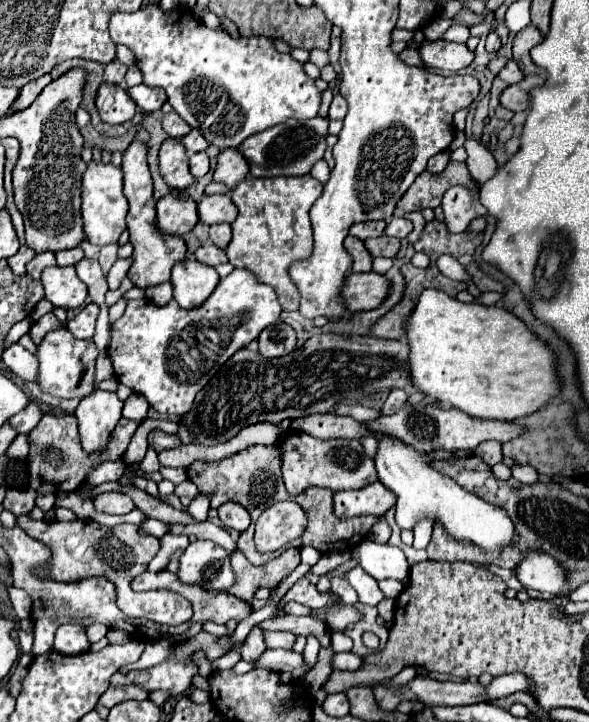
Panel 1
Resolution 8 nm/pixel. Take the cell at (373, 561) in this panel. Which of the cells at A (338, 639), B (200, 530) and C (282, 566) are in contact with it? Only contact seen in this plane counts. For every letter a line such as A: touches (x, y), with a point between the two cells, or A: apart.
A: apart
B: apart
C: apart

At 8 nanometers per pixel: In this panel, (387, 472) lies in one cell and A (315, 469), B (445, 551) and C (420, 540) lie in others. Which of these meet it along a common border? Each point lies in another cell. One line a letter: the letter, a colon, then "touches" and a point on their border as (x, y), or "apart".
A: touches (375, 469)
B: touches (451, 536)
C: touches (423, 517)

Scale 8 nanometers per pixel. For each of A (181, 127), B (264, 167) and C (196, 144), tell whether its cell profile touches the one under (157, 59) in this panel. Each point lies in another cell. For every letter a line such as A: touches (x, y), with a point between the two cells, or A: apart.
A: touches (179, 114)
B: touches (275, 125)
C: touches (201, 134)

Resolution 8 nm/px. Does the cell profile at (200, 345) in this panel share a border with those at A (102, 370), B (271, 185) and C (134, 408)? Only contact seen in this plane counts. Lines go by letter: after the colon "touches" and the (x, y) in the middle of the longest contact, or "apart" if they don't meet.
A: touches (111, 363)
B: touches (263, 284)
C: touches (143, 396)

